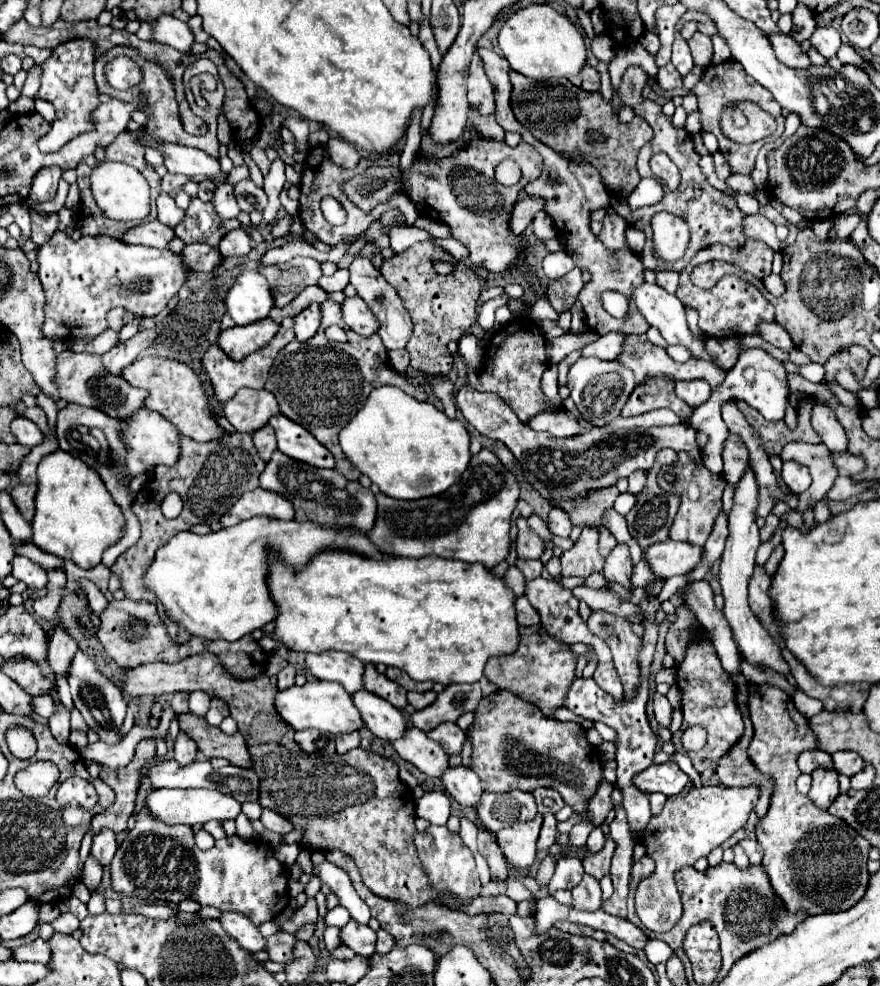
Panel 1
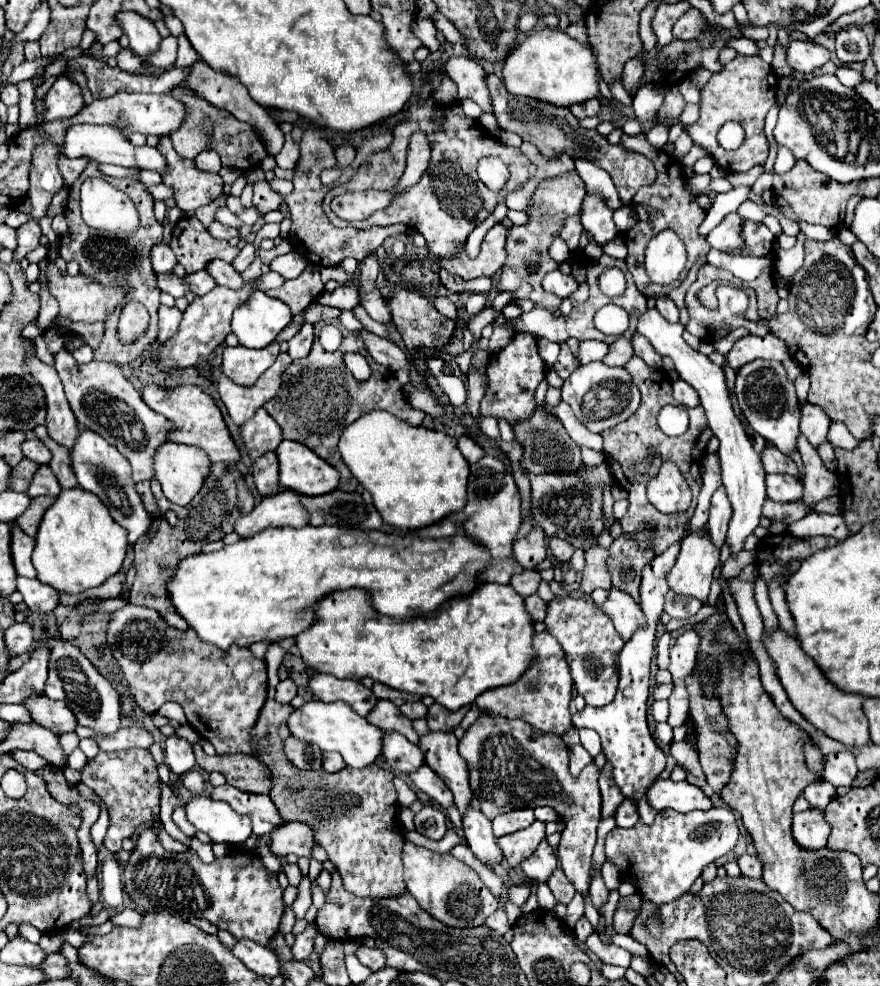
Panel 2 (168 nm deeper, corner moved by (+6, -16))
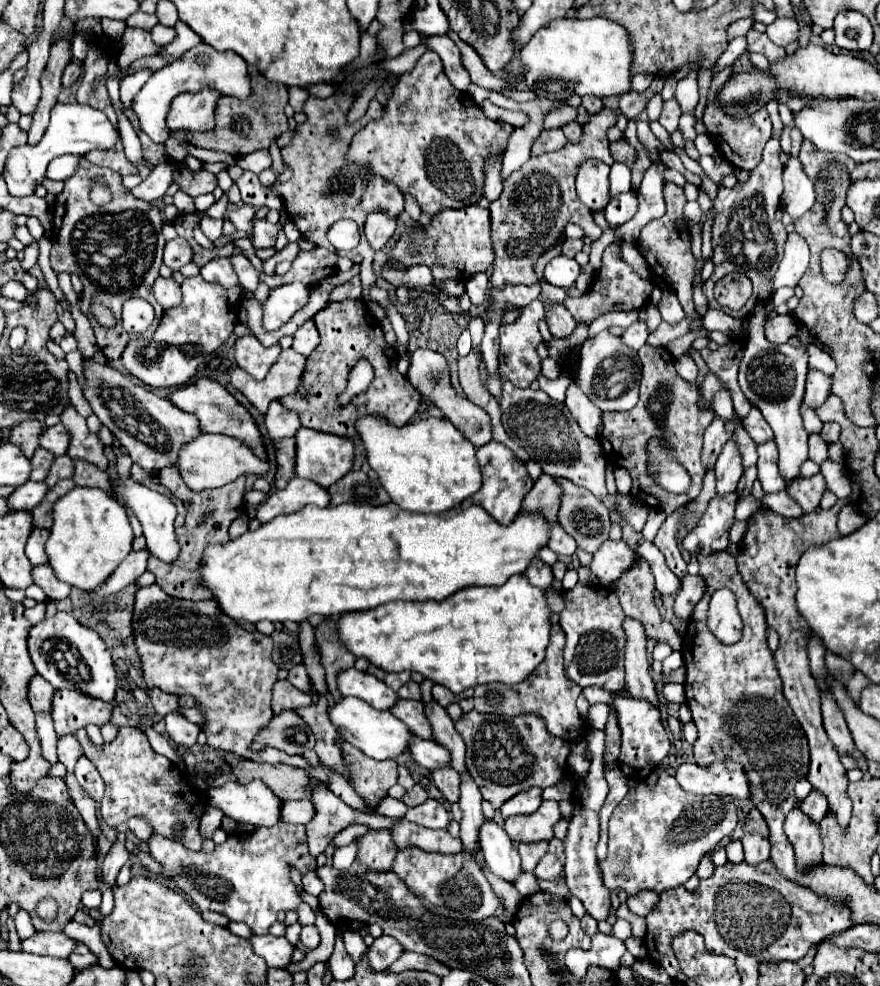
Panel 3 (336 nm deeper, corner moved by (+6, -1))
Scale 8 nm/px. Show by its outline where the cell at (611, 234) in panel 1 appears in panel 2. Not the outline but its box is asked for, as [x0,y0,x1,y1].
[581,194,619,246]

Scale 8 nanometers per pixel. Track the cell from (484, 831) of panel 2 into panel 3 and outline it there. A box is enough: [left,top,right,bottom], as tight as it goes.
[479,821,521,883]

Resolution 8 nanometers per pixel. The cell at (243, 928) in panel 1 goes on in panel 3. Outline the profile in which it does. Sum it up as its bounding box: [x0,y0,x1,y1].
[251,935,295,969]

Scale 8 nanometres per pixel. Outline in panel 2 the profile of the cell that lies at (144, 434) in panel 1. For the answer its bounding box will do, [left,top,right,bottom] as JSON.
[153,442,211,506]

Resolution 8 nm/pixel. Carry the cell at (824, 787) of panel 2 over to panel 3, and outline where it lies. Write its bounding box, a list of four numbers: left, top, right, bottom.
[799,791,827,825]

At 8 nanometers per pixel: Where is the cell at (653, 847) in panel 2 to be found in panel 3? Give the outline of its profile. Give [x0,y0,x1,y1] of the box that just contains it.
[599,771,737,893]

